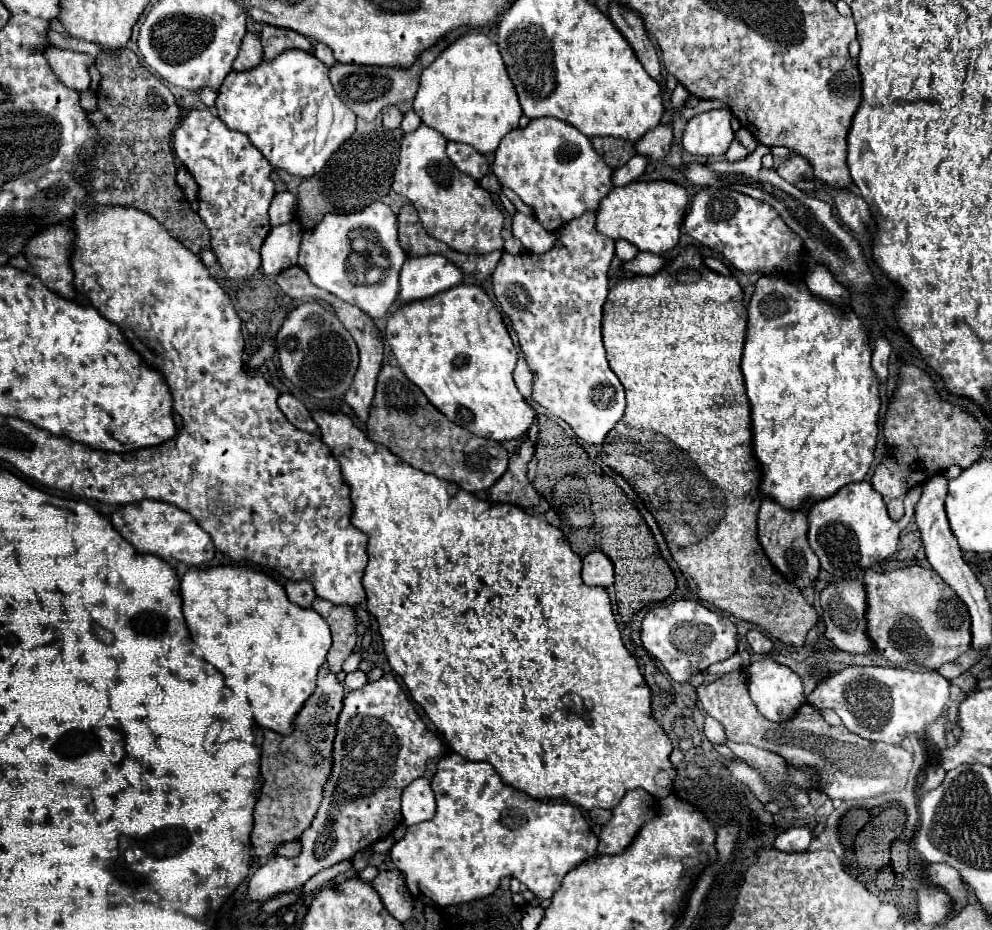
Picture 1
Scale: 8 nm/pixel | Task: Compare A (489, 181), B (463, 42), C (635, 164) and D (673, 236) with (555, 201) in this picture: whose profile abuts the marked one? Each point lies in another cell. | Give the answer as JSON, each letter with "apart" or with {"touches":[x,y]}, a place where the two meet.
{"A":{"touches":[496,177]},"B":{"touches":[503,137]},"C":{"touches":[612,178]},"D":{"touches":[603,198]}}

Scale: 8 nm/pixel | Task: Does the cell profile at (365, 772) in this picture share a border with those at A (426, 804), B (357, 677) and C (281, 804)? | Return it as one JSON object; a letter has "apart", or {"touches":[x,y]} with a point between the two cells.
{"A":{"touches":[401,794]},"B":{"touches":[360,687]},"C":{"touches":[331,770]}}

